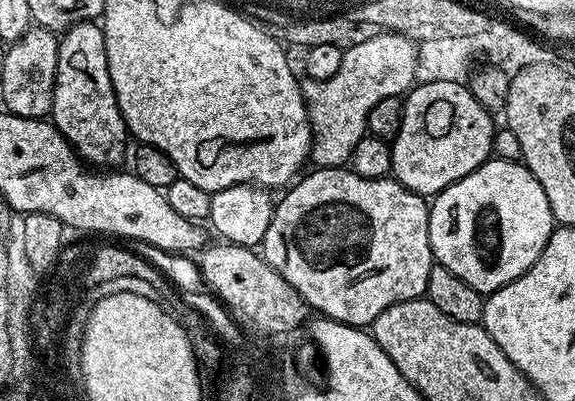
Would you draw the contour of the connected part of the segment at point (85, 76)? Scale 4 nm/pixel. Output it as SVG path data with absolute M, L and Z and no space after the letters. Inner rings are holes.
M84 20L72 24L59 36L59 66L55 74L51 123L73 145L74 152L86 165L97 170L109 170L126 159L125 119L119 110L115 90L111 86L111 74L107 66L105 29L100 23Z

